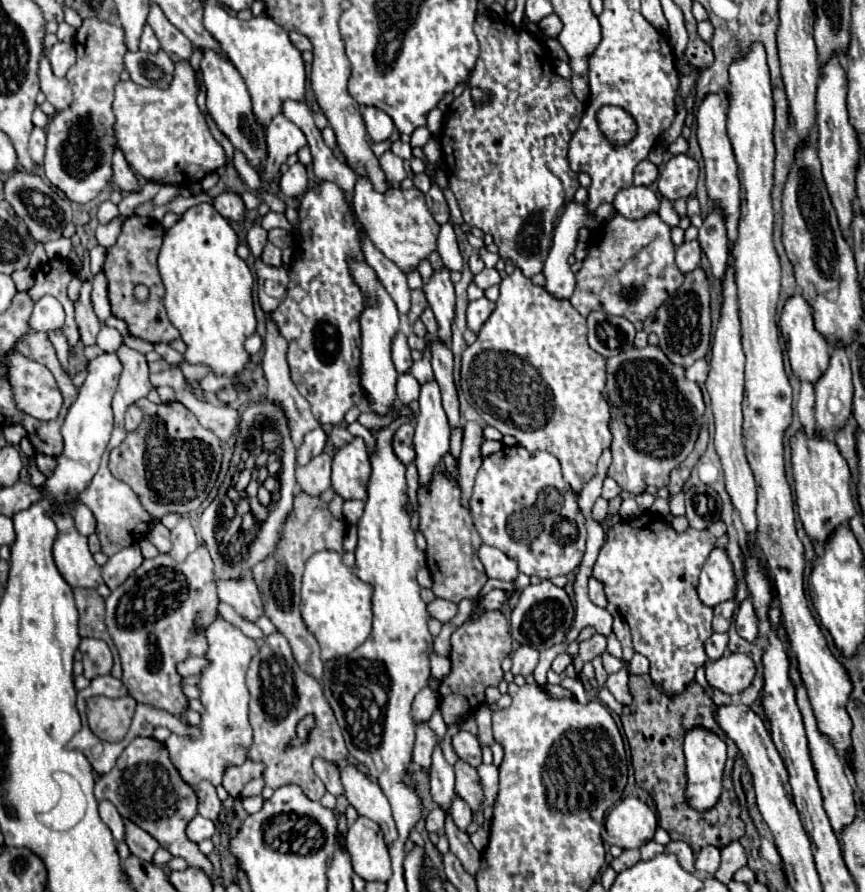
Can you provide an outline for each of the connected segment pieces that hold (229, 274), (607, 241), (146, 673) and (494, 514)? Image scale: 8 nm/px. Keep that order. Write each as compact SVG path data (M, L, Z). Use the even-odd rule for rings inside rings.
M182 214L180 220L166 230L164 244L158 254L158 270L166 288L164 306L170 322L178 328L182 340L188 344L184 358L190 364L208 364L214 374L240 374L250 360L250 354L244 350L244 338L254 334L254 300L252 300L252 272L242 258L236 254L238 236L230 222L224 216L200 216L200 214Z
M616 214L604 222L588 244L588 256L576 274L576 290L570 304L582 314L604 312L624 316L630 322L646 320L658 306L684 282L682 272L674 264L674 244L670 240L670 226L658 214L640 220L626 220Z
M204 544L192 552L186 562L174 562L168 554L160 554L148 562L142 562L140 568L112 594L106 598L106 630L112 636L112 642L122 660L122 684L128 688L130 696L136 702L152 704L164 708L174 716L182 716L188 710L188 698L182 692L182 676L178 674L178 662L184 662L188 656L204 656L208 642L204 638L204 628L216 620L216 584L214 584L214 562Z
M504 446L500 452L484 456L470 498L470 514L478 534L482 536L482 542L518 560L518 570L526 576L538 576L542 580L566 576L578 568L584 556L586 520L576 504L570 484L562 478L558 458L550 452L530 452L524 446Z

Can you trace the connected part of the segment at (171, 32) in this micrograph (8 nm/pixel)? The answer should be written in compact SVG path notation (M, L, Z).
M150 4L150 14L148 14L148 24L156 32L162 50L174 60L188 60L192 54L194 44L174 26L170 20L164 16L162 8L158 4Z

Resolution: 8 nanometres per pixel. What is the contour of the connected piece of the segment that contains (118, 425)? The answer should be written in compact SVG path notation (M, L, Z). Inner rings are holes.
M122 344L118 348L118 358L124 366L122 374L120 374L120 384L116 388L114 400L112 400L112 410L114 410L114 430L112 430L112 438L108 442L108 450L116 448L124 436L124 412L130 404L134 404L138 398L144 398L150 392L150 380L148 380L148 362L144 358L144 354L128 348L126 344Z

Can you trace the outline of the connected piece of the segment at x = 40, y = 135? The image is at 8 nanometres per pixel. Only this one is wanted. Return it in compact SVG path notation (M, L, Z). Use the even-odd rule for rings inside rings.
M34 128L30 134L28 150L30 150L32 160L36 160L38 164L42 164L42 160L44 160L44 148L46 148L46 132L44 132L44 128Z

